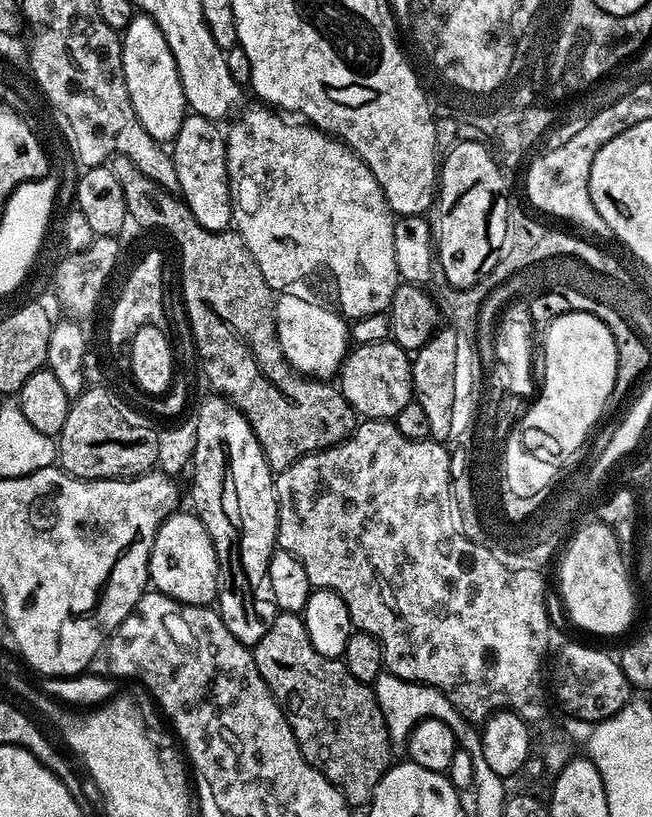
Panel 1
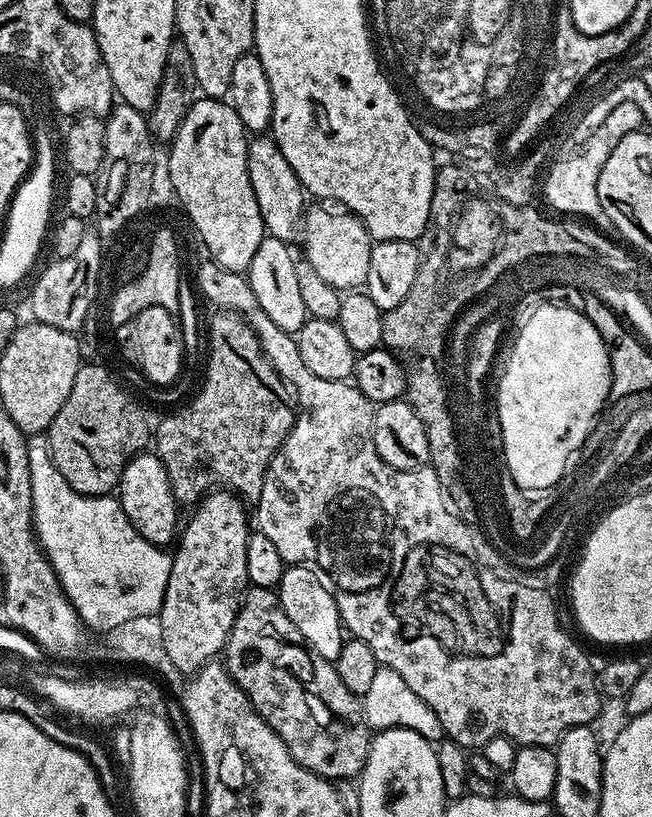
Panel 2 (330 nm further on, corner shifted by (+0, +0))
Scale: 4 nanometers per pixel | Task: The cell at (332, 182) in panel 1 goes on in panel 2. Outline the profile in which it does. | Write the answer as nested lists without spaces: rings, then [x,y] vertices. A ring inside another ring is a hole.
[[[309,207],[302,221],[302,241],[304,240],[303,259],[318,270],[323,280],[330,286],[341,290],[360,290],[364,288],[366,274],[370,270],[370,250],[374,243],[372,235],[360,221],[359,216],[344,210],[327,212],[327,207]]]

